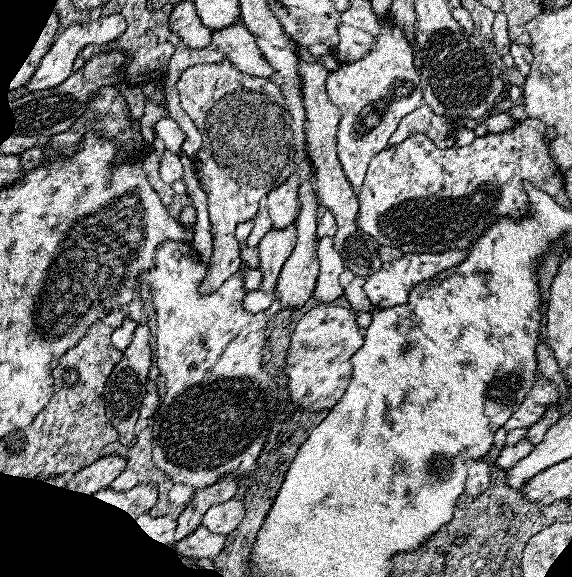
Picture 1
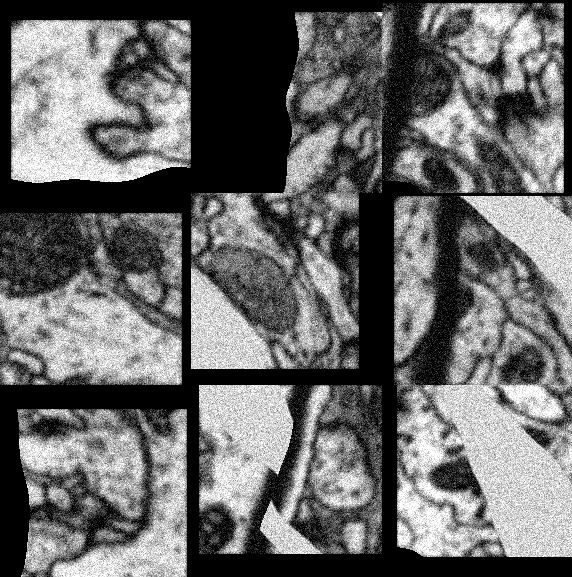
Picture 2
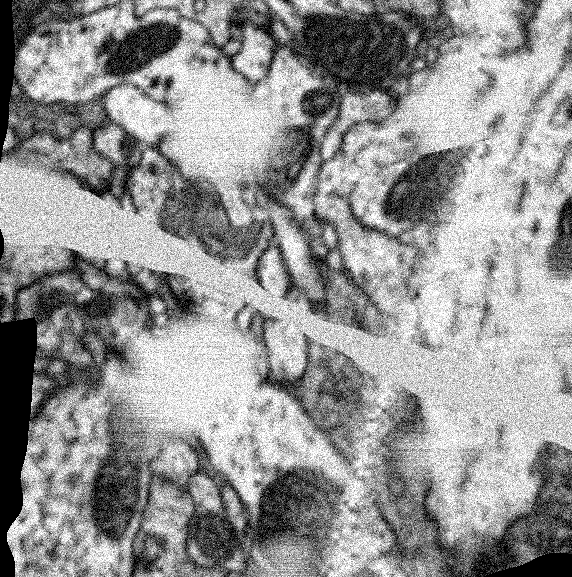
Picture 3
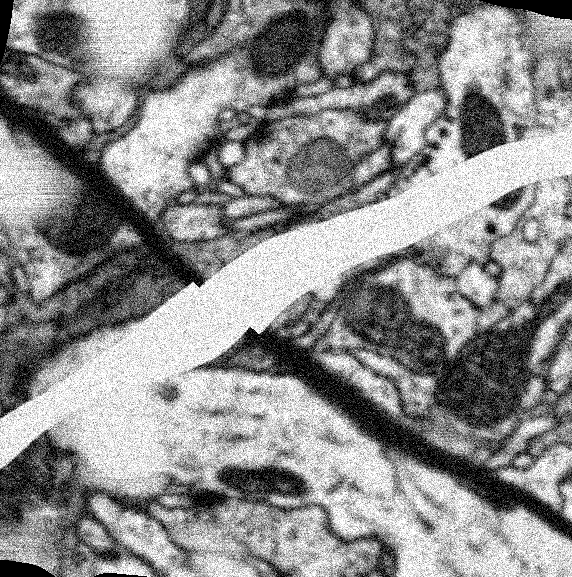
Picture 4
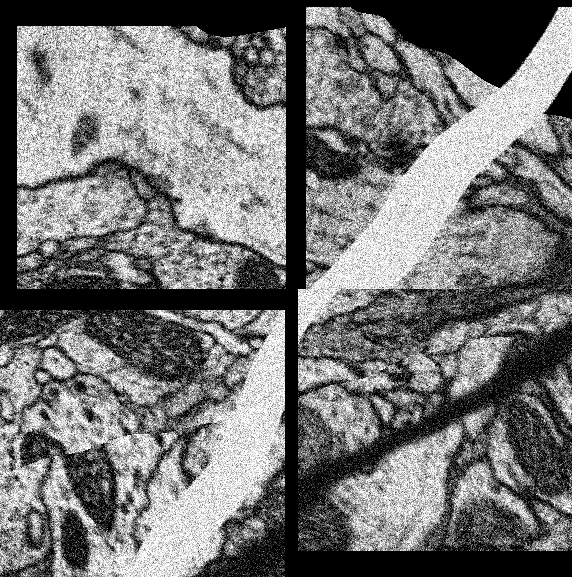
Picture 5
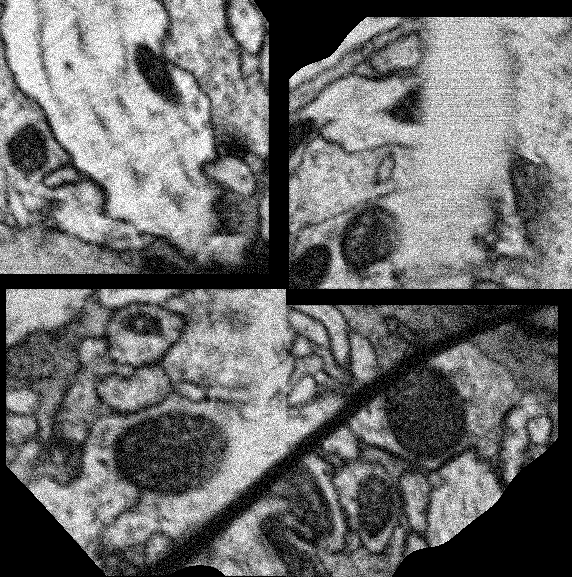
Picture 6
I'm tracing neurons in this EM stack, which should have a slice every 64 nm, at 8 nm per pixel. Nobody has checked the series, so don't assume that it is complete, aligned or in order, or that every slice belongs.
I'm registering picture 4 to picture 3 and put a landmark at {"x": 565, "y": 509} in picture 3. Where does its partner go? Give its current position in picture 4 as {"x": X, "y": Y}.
{"x": 34, "y": 497}

